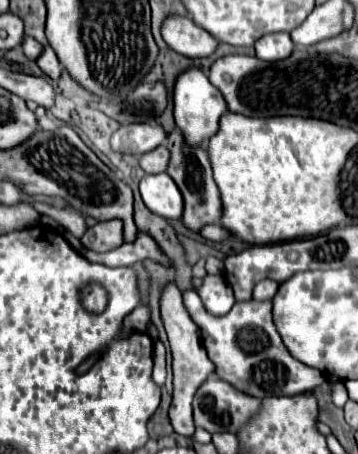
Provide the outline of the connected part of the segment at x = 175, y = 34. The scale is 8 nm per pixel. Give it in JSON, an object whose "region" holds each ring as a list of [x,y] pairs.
{"region":[[[169,16],[163,22],[161,34],[171,50],[175,50],[191,60],[207,58],[219,46],[219,42],[211,34],[207,34],[203,28],[195,26],[195,22],[191,22],[191,18],[187,18],[187,16]]]}

